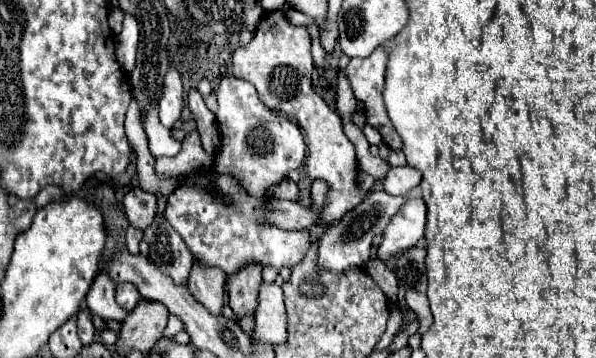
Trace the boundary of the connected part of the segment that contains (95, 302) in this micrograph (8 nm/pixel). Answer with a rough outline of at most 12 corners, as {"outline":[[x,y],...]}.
{"outline":[[97,275],[85,301],[95,315],[123,323],[127,311],[115,301],[115,283]]}

